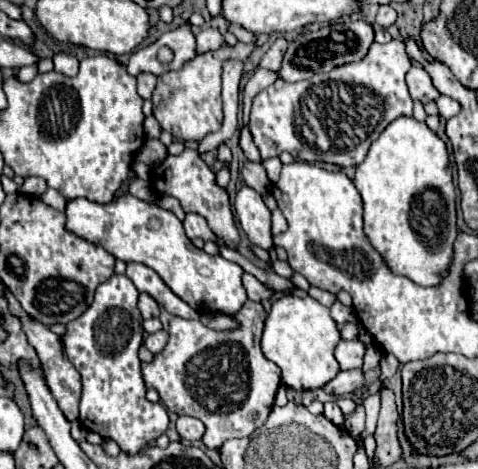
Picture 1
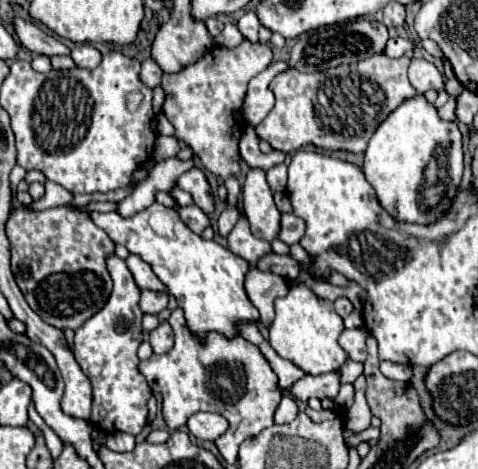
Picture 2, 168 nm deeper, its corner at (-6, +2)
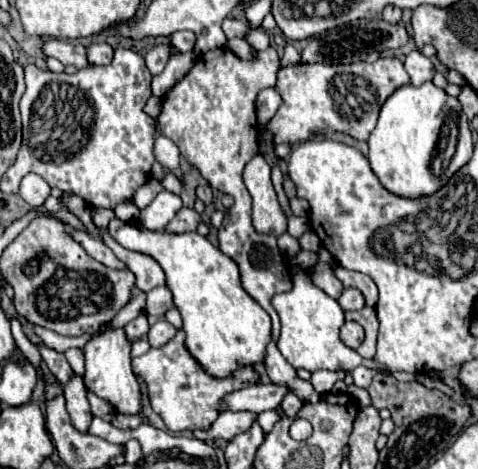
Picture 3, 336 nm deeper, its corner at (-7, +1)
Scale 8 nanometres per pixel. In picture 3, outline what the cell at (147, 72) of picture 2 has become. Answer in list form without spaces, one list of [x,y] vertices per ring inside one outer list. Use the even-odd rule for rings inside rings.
[[[168,43],[156,45],[154,49],[150,49],[146,55],[146,67],[150,69],[150,73],[158,75],[164,69],[164,65],[168,63],[170,55],[172,55],[172,45],[168,45]]]

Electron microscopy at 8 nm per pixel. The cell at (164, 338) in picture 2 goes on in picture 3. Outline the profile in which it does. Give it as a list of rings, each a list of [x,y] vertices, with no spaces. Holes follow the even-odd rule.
[[[162,319],[162,321],[158,321],[158,323],[154,323],[154,325],[150,327],[150,331],[148,331],[148,343],[150,343],[152,347],[162,347],[162,345],[166,345],[174,335],[176,335],[174,325],[168,323],[166,319]]]

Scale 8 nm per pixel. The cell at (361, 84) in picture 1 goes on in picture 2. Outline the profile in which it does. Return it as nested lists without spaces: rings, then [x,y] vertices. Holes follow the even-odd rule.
[[[375,54],[363,62],[331,68],[331,74],[303,74],[295,68],[287,68],[273,78],[269,88],[275,94],[275,106],[267,118],[255,126],[255,132],[261,140],[267,140],[273,150],[285,154],[297,152],[307,144],[323,150],[361,154],[379,124],[401,102],[417,94],[407,80],[409,64],[409,56],[389,58]]]

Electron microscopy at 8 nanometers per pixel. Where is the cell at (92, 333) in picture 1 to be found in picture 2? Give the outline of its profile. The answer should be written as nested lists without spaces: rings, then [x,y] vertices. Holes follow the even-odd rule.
[[[111,256],[107,260],[107,268],[113,278],[113,292],[105,306],[75,330],[73,354],[93,384],[91,424],[103,434],[127,432],[137,436],[147,426],[147,400],[151,396],[151,388],[143,374],[139,374],[137,358],[137,348],[143,342],[143,312],[139,308],[141,290],[135,286],[131,272],[121,258]]]

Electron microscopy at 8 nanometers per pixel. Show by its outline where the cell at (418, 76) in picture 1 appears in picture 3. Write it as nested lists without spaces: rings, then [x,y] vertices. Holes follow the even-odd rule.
[[[420,51],[408,53],[404,67],[410,75],[412,85],[422,85],[426,81],[432,81],[432,77],[434,77],[434,63],[428,57],[424,57]]]

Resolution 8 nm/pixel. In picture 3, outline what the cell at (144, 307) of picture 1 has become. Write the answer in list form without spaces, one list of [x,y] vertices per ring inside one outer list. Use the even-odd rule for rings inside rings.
[[[156,287],[148,293],[148,303],[146,303],[146,313],[150,315],[164,315],[168,309],[172,309],[172,293],[168,291],[168,287]]]

